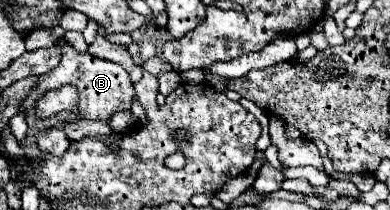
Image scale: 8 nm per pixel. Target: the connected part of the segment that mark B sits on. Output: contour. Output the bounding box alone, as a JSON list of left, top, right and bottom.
[19,40,135,130]

